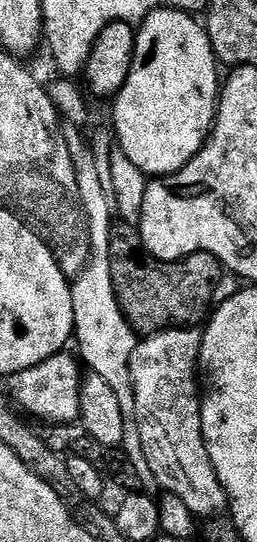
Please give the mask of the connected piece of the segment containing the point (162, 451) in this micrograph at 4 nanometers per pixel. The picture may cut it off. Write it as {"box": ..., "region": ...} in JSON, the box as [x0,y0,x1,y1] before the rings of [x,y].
{"box":[131,328,228,520],"region":[[[184,328],[181,330],[162,330],[160,334],[153,334],[144,337],[142,340],[136,341],[135,351],[131,357],[131,383],[133,384],[133,392],[135,393],[135,423],[141,432],[141,440],[147,448],[148,455],[155,456],[151,458],[151,469],[153,478],[156,478],[164,487],[166,493],[180,497],[185,502],[185,507],[189,508],[196,519],[210,520],[216,516],[222,515],[228,509],[227,493],[221,484],[221,480],[217,476],[217,472],[211,463],[209,452],[205,448],[205,440],[203,439],[203,429],[201,428],[201,412],[203,411],[203,403],[201,401],[201,378],[197,371],[200,369],[199,349],[203,343],[202,333],[195,328]]]}

